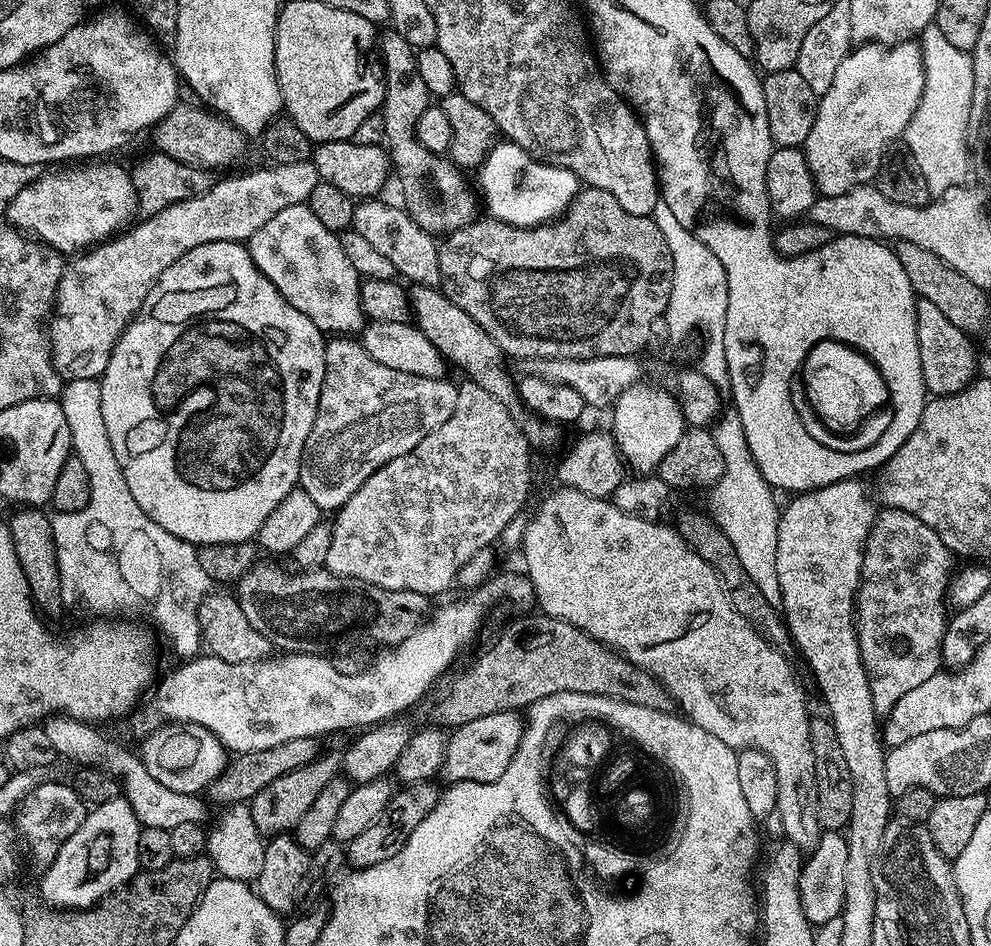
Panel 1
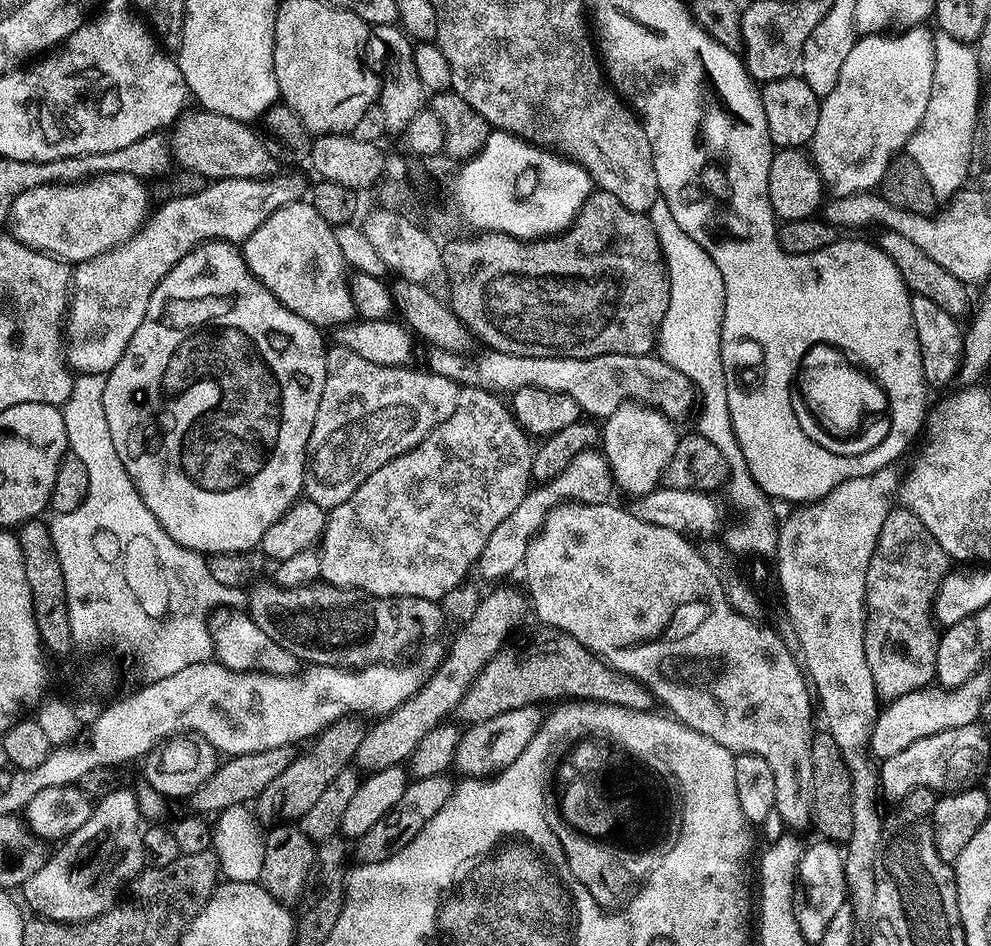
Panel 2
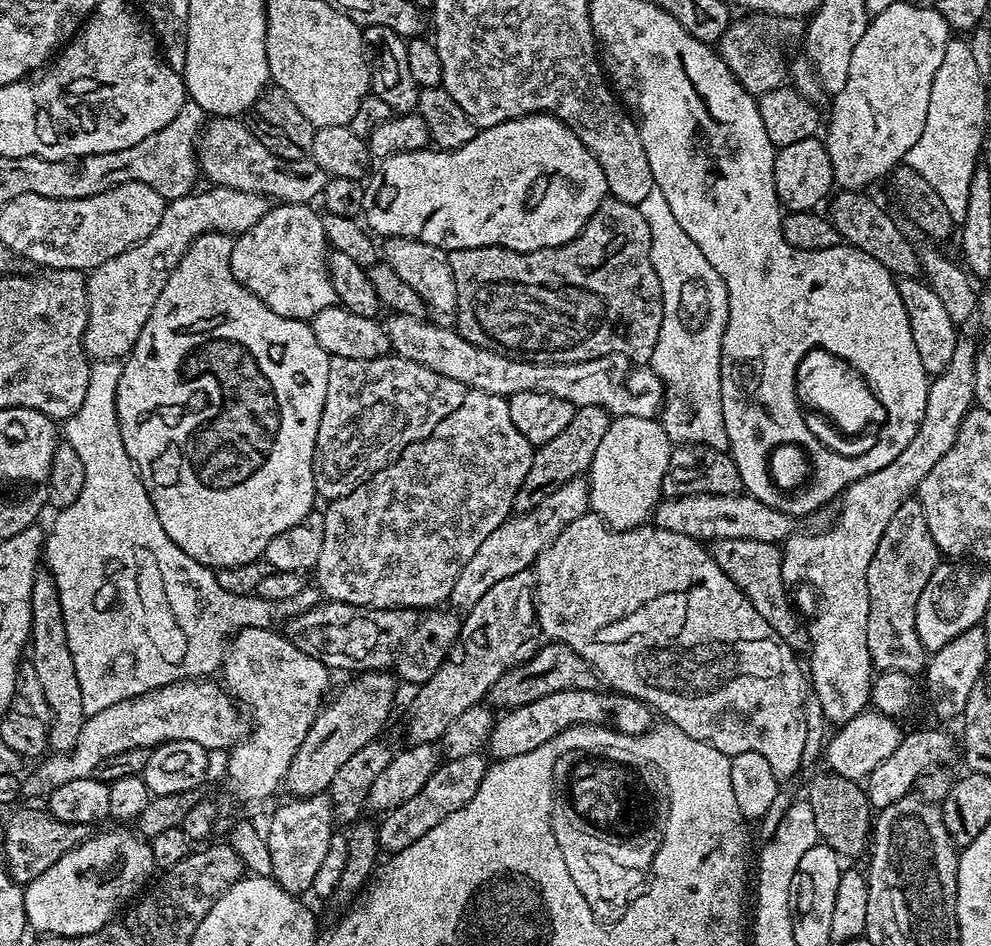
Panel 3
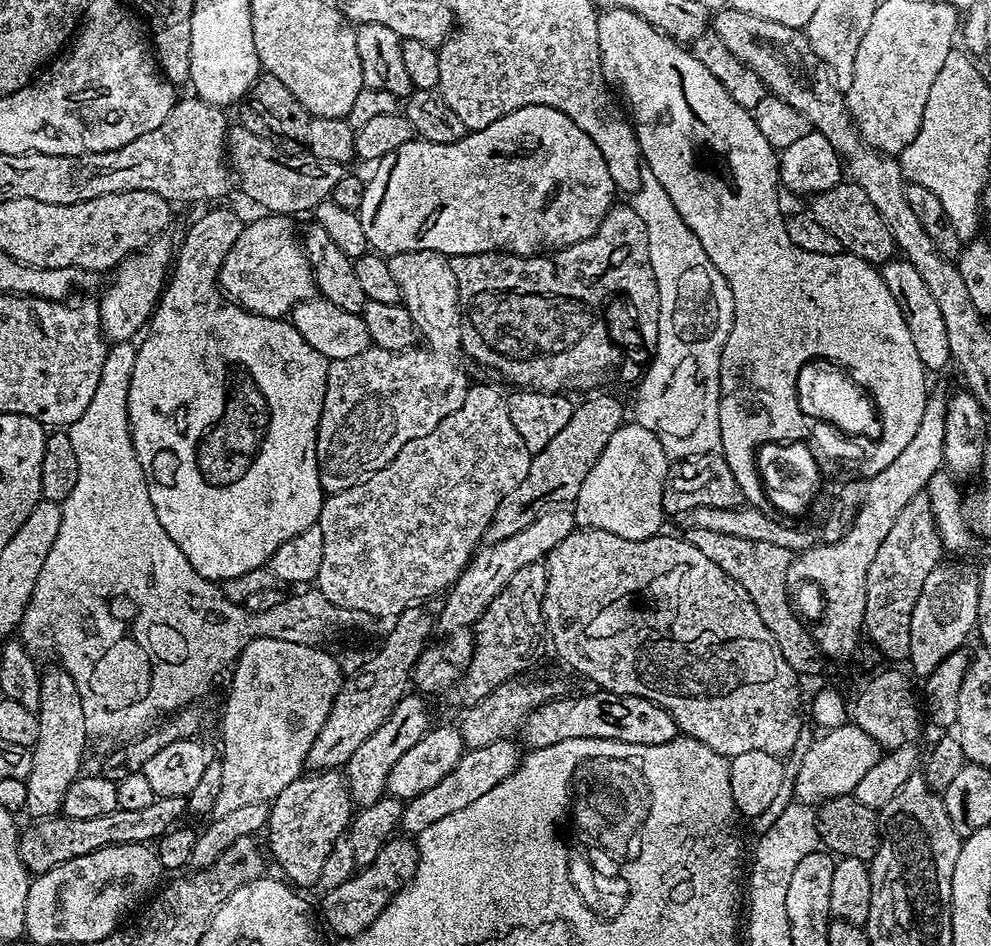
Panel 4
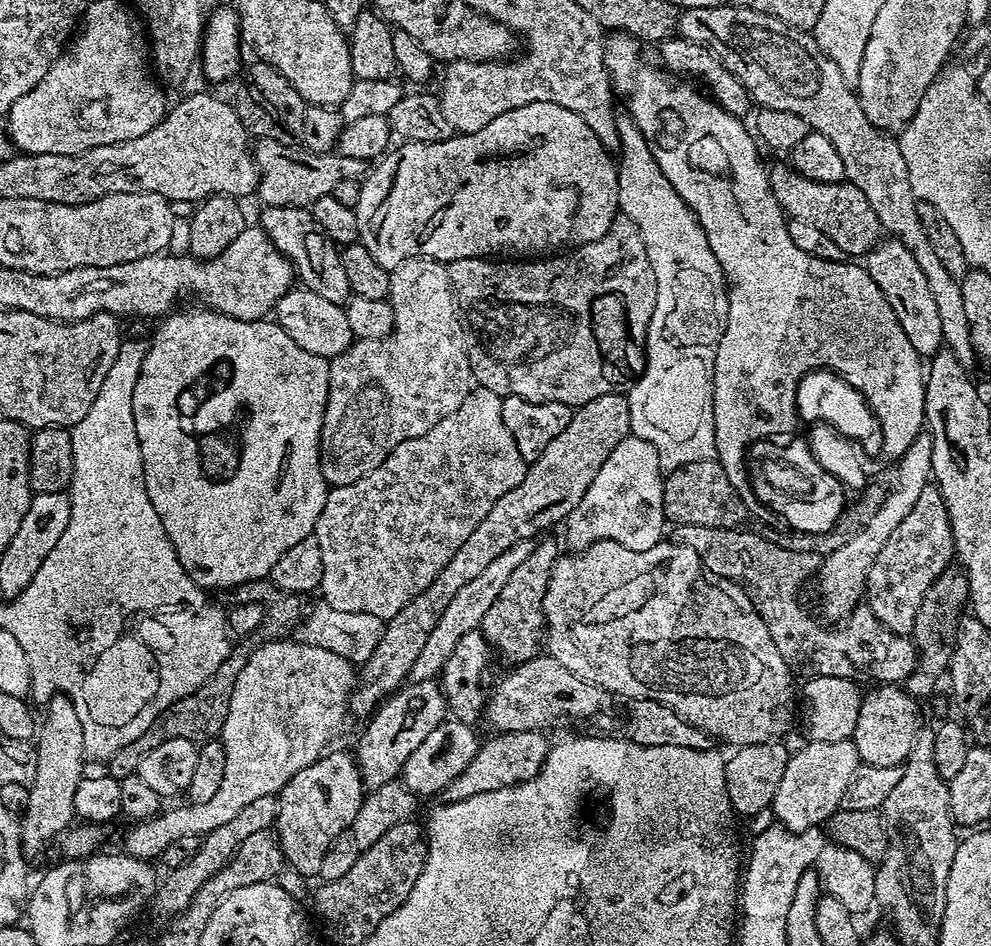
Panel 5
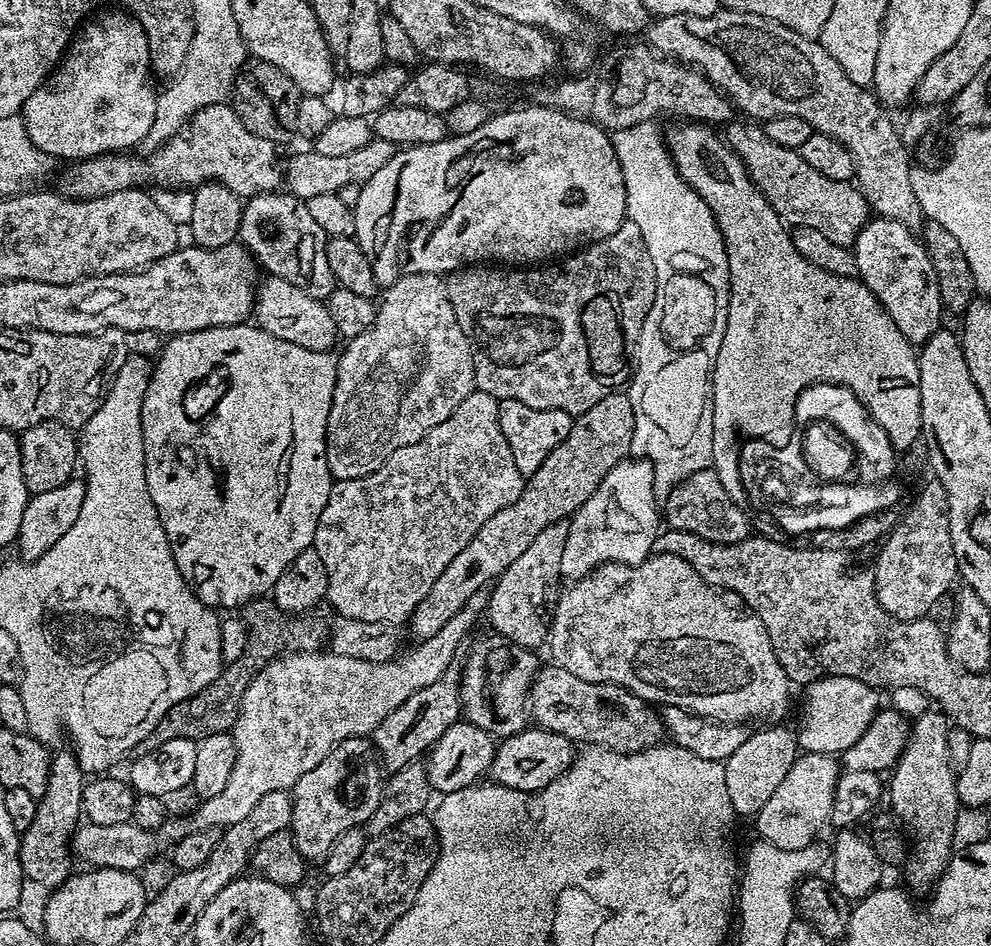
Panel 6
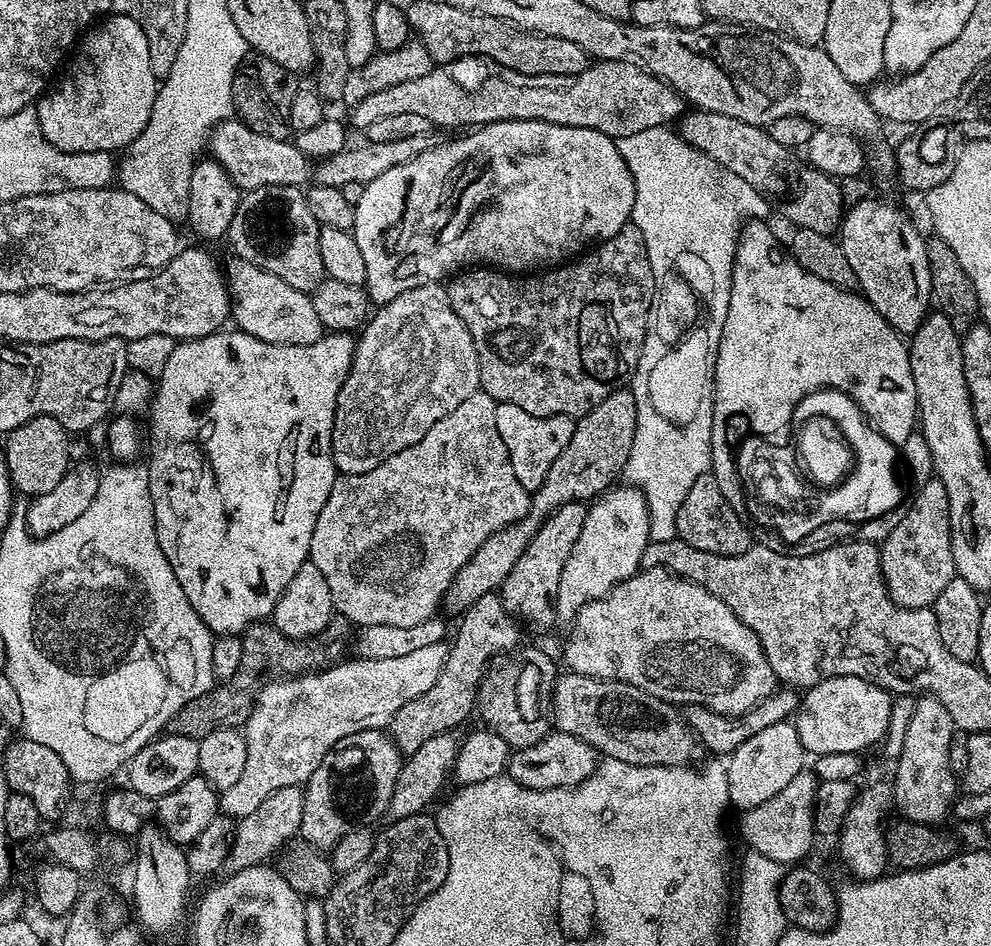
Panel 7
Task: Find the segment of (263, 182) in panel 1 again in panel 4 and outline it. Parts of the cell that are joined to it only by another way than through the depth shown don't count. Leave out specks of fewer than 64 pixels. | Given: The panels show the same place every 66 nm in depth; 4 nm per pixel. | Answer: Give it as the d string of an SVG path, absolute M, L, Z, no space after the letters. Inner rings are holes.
M161 234L152 240L144 249L134 252L118 264L113 271L113 278L110 288L103 289L102 298L99 297L99 316L100 329L104 338L111 343L127 343L134 337L138 330L140 331L149 323L152 314L155 312L156 305L159 303L160 294L163 292L166 284L165 280L170 272L171 264L174 260L174 242L166 234Z

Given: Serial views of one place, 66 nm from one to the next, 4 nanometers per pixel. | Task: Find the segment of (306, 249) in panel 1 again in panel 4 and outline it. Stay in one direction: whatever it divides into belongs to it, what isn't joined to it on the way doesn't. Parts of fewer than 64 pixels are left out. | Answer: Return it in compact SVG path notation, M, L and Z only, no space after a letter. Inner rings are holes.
M261 215L261 220L248 220L238 242L230 246L226 262L220 267L220 287L227 299L240 307L275 320L287 317L297 304L317 295L316 279L298 239L293 217Z

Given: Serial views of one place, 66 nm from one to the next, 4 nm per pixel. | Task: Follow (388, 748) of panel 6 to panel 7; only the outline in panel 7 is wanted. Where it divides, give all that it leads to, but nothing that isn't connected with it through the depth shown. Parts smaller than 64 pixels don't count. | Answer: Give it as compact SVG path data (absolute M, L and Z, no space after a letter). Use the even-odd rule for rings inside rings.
M495 591L478 598L478 602L470 605L459 620L456 641L451 641L448 661L438 682L430 686L426 694L406 702L406 706L394 714L390 735L401 754L415 752L433 736L456 730L468 715L471 717L476 706L476 691L480 688L484 673L488 671L489 661L493 656L511 653L521 643L521 625L515 616L509 614L504 601Z

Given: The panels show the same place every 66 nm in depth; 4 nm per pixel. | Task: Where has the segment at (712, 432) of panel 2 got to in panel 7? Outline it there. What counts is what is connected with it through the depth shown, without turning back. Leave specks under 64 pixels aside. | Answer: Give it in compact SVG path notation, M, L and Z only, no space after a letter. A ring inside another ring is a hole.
M671 127L642 130L639 134L616 140L616 145L618 154L622 154L634 178L636 193L631 223L636 224L638 230L642 230L642 238L646 238L646 250L656 283L651 319L668 320L668 324L649 327L644 351L630 377L630 390L634 394L638 418L634 446L630 446L630 458L622 476L629 485L639 488L646 498L651 539L675 540L678 506L682 506L682 498L686 498L690 486L694 486L694 478L709 475L712 467L714 369L716 351L732 301L732 263L736 241L740 239L744 212L758 207L762 200L746 182L721 175L707 156L690 147ZM684 280L704 307L705 316L701 324L684 324Z

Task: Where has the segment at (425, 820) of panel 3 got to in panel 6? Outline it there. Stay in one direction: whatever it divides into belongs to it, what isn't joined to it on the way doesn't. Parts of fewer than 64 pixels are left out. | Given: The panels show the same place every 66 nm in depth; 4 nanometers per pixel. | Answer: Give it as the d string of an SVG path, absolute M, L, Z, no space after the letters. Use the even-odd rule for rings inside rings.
M530 726L517 736L503 737L496 745L491 779L503 788L523 792L541 792L572 765L578 755L573 741L545 728Z

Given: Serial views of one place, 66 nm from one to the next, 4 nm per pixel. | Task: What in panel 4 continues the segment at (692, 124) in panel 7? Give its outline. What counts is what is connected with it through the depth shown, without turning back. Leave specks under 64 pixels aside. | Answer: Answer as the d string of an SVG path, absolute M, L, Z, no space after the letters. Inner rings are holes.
M841 182L825 192L819 192L818 195L811 197L810 214L834 238L838 238L841 249L846 252L853 252L858 258L869 260L871 264L883 266L897 255L898 249L894 240L894 234L890 234L890 226L878 214L874 208L874 202L866 198L866 190L862 186L851 182Z

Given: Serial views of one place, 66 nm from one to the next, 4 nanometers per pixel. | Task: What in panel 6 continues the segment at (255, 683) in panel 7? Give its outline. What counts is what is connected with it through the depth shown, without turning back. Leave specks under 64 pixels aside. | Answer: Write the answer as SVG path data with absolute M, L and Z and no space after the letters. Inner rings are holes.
M271 598L253 600L247 605L246 612L251 620L248 625L246 650L242 658L224 664L214 678L214 682L198 690L198 694L178 702L178 706L170 706L170 710L162 714L158 726L154 726L154 730L150 730L146 738L142 738L139 746L141 753L158 750L162 742L171 742L174 738L197 741L202 738L210 738L210 734L231 732L240 713L240 703L242 694L246 694L246 686L250 686L252 679L271 660L275 660L277 656L286 652L315 652L323 645L320 643L323 640L325 643L330 636L330 628L327 623L324 625L320 620L308 620L312 618L301 618L296 614L281 612L280 607ZM251 615L256 617L253 618Z

